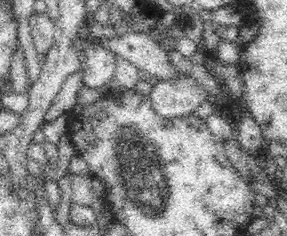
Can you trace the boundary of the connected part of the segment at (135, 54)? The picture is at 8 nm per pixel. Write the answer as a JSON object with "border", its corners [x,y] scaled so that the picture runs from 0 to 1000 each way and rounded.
{"border":[[[436,140],[397,161],[321,161],[348,195],[362,195],[401,220],[404,233],[463,267],[484,297],[509,297],[526,318],[551,318],[551,339],[603,339],[617,314],[641,314],[617,301],[596,267],[589,225],[554,199],[540,169],[512,140]]]}

